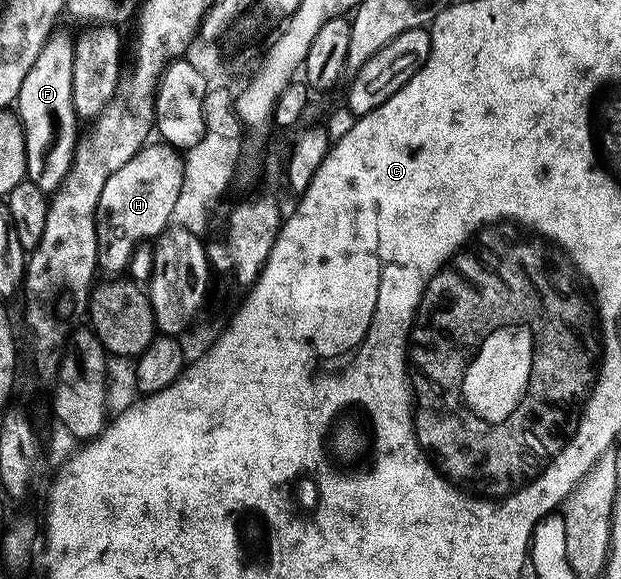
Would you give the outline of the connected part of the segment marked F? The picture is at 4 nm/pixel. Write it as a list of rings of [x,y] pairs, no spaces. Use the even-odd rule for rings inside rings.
[[[62,28],[53,31],[35,59],[16,99],[16,112],[24,126],[27,179],[46,193],[55,192],[72,165],[80,134],[79,117],[73,106],[73,60],[75,39]]]

